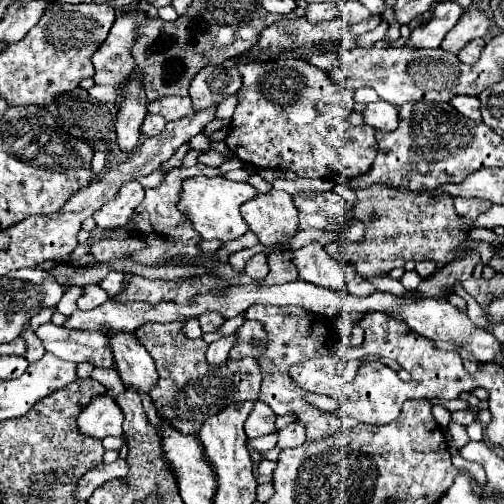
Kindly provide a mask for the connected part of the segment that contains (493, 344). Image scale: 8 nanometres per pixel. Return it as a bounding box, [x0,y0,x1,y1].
[465,330,501,362]

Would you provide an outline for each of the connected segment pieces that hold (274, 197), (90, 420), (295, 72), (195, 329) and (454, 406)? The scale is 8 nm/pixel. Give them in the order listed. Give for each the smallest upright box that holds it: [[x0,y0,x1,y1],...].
[[241,192,299,246],[77,396,123,438],[225,56,377,178],[181,318,201,338],[429,398,471,412]]

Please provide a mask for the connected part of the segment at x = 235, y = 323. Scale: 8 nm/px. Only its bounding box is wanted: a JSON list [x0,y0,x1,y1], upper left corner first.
[202,312,245,344]

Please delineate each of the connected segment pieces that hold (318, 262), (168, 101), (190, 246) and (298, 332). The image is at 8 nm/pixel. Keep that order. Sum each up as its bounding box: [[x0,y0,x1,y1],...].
[[293,242,347,290],[147,96,195,122],[133,164,253,264],[247,304,341,440]]

